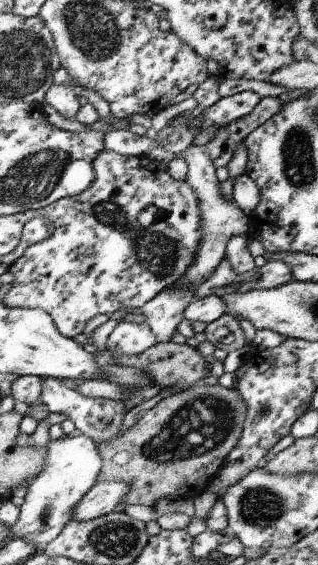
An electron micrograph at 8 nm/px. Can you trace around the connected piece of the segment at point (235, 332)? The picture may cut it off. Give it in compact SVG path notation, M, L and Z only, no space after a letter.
M223 314L219 319L206 324L203 333L206 336L205 341L216 349L226 351L227 354L246 345L239 321L228 314Z

